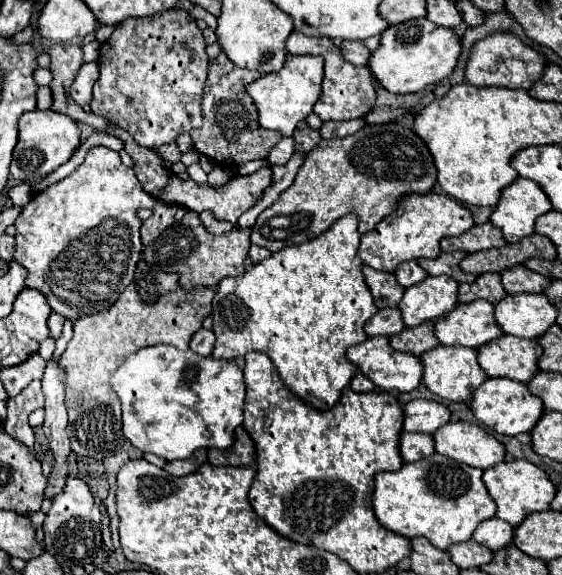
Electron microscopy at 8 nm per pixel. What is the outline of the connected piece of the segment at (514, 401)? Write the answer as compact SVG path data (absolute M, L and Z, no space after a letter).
M488 378L480 388L474 390L470 408L482 424L506 436L518 436L522 432L530 432L544 414L544 406L538 400L538 396L530 394L526 384L514 382L510 378Z

